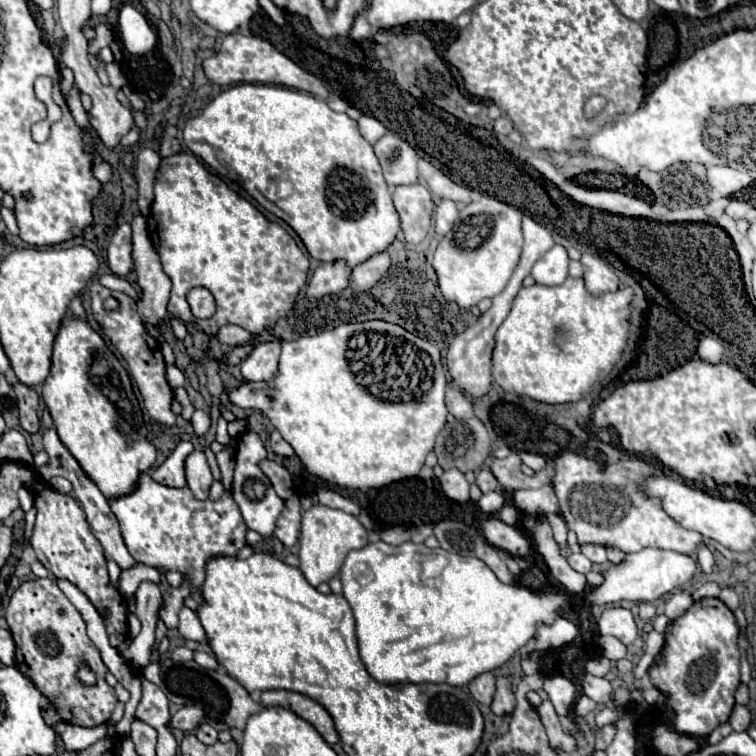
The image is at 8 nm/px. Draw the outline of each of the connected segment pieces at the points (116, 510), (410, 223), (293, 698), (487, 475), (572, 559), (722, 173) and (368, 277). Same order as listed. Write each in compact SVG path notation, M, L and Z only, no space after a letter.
M143 472L133 492L117 498L107 498L113 514L119 520L121 534L129 554L147 566L179 570L187 574L193 586L201 586L205 578L205 560L213 554L235 556L245 546L247 526L231 492L225 490L219 500L197 500L191 490L169 488L155 482Z
M421 184L397 186L393 192L393 202L401 218L401 230L405 234L405 240L409 244L423 242L429 232L435 206L431 200L431 192Z
M267 690L261 694L261 704L263 706L285 706L293 710L297 716L307 720L309 724L315 726L315 730L325 738L329 744L339 742L339 734L335 730L333 718L329 712L315 700L299 694L299 692L289 692L289 690Z
M481 468L477 474L477 486L481 488L481 492L491 492L491 490L499 490L499 482L497 478L493 478L493 472L489 468Z
M577 552L577 554L569 554L569 556L567 556L567 562L569 562L571 568L575 568L575 570L581 572L581 574L587 574L587 572L591 570L591 560L585 558L581 552Z
M709 166L707 178L709 178L711 188L721 192L723 196L731 196L733 192L751 184L751 176L747 172L733 170L729 166Z
M383 250L381 254L375 254L373 258L361 262L359 266L353 268L353 272L351 272L351 286L355 286L361 292L369 290L379 278L385 276L389 266L391 266L391 256L389 256L387 250Z

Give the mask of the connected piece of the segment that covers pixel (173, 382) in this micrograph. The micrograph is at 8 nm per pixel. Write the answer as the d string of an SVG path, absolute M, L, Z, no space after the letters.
M167 366L167 382L169 382L169 386L173 390L177 390L177 388L181 388L185 384L185 376L177 366Z

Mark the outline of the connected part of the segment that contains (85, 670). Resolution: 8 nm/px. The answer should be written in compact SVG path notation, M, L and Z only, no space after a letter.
M87 664L79 666L77 677L85 686L93 686L96 683L96 676Z

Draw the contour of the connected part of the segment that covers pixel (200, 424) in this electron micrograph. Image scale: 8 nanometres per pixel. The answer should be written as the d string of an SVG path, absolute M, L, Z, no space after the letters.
M197 410L193 414L193 418L191 418L191 424L193 424L197 436L205 436L207 430L209 430L209 426L211 426L211 418L209 418L209 414L205 410Z

